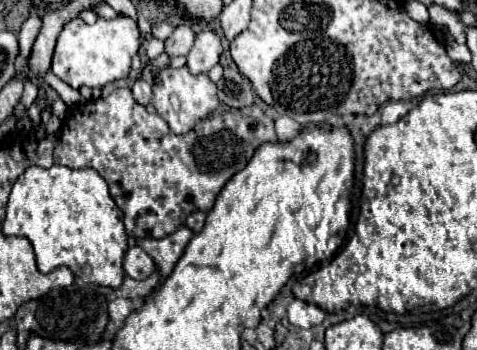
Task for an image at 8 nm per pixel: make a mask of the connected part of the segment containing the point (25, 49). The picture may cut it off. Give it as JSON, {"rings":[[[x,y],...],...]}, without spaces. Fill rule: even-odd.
{"rings":[[[29,16],[25,20],[25,24],[21,26],[21,32],[19,32],[19,46],[21,46],[21,54],[23,54],[23,60],[27,62],[29,60],[29,54],[31,54],[31,48],[33,48],[33,42],[39,34],[39,28],[41,28],[41,18],[39,16]]]}

